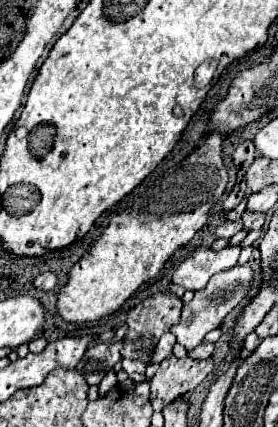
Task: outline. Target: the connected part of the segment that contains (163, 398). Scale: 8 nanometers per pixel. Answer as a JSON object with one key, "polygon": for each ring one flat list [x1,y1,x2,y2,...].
{"polygon":[[170,355,164,359,156,371,156,375,150,379,150,403,154,411,162,411,170,399,190,393,198,383,206,379,206,375,212,371,212,359,176,359]]}

